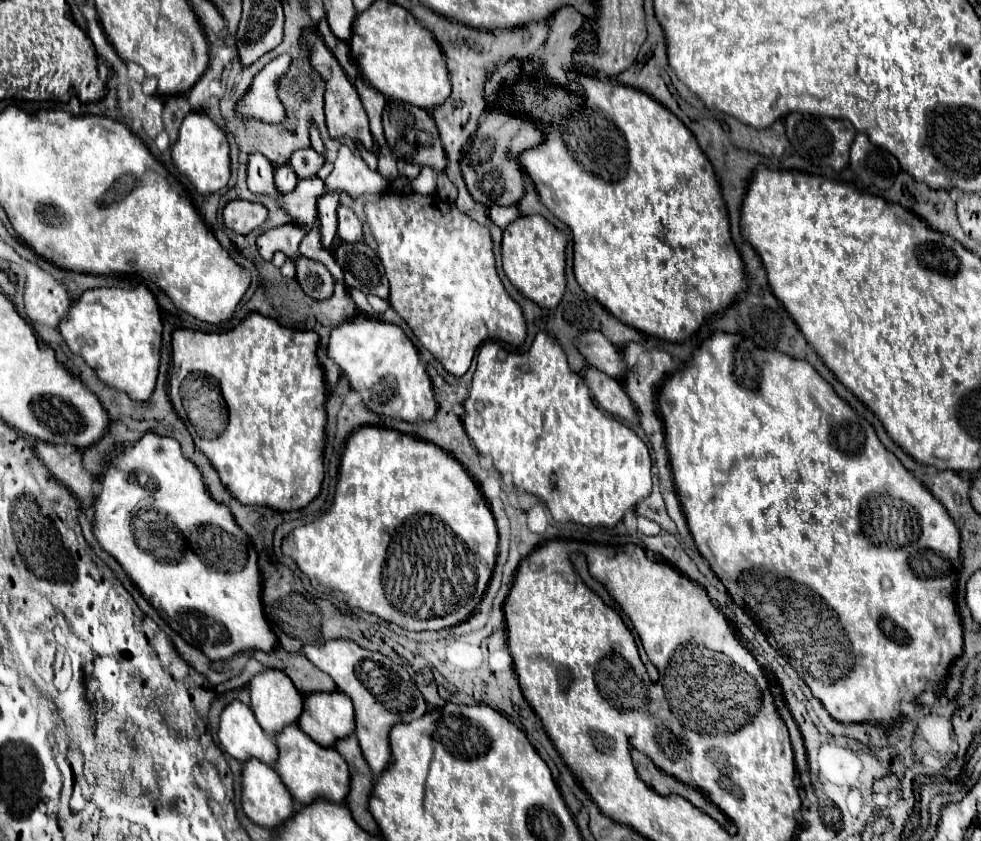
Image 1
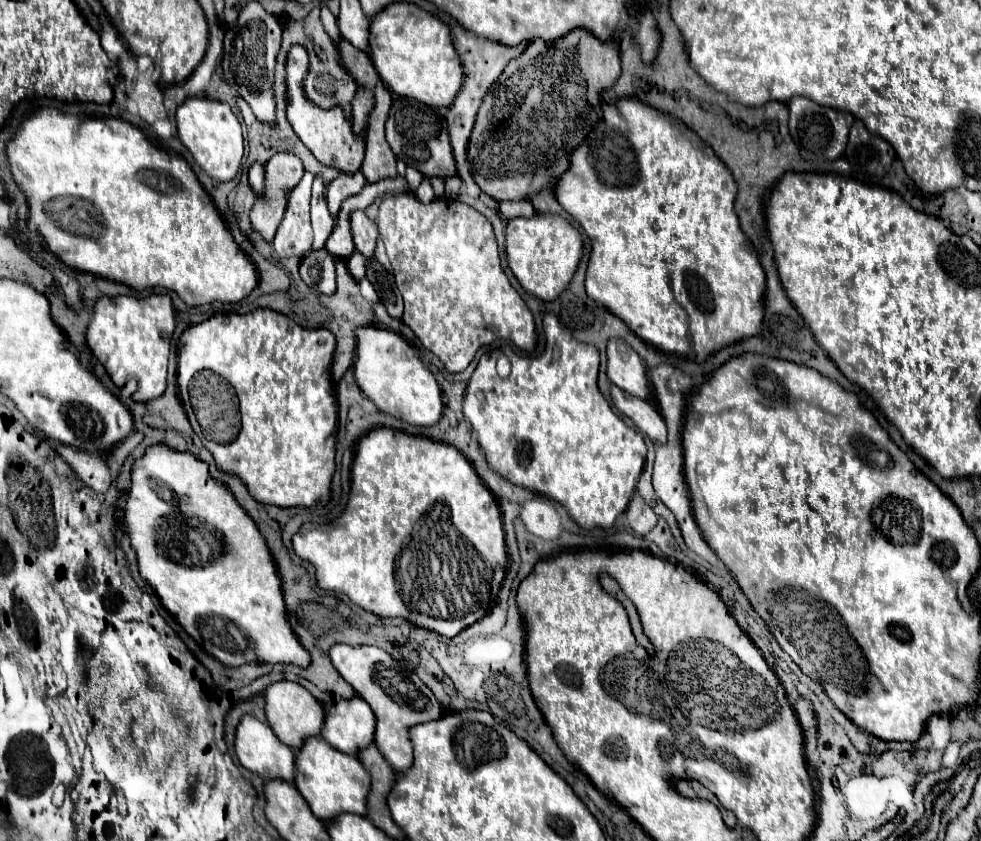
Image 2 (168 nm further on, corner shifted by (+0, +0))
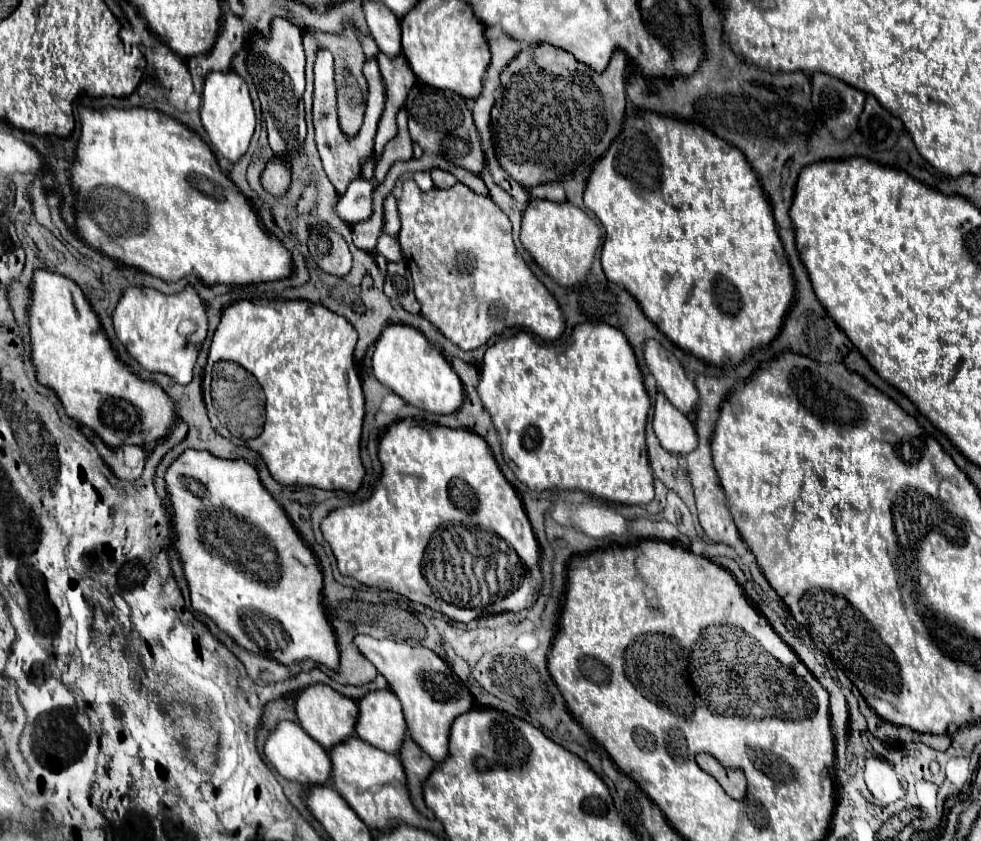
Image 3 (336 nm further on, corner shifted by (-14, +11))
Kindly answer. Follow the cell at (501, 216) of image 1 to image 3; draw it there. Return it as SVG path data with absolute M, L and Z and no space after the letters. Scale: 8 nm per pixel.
M542 184L542 186L534 186L528 190L534 198L548 198L548 200L554 200L554 202L564 202L566 200L566 194L564 194L564 188L562 184Z

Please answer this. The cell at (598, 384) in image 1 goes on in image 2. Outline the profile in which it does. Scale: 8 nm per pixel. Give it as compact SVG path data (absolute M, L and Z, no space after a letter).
M610 385L610 397L612 397L612 403L616 405L616 409L624 417L632 419L632 423L644 435L648 435L654 443L664 441L666 427L664 427L664 421L660 419L660 413L656 411L656 405L652 405L650 401L644 401L640 397L634 397L616 385Z

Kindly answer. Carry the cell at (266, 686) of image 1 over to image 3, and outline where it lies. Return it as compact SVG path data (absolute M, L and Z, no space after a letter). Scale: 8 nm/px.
M308 686L300 690L298 700L296 700L296 714L300 726L326 750L332 750L336 744L348 740L354 736L354 726L358 720L358 704L352 698L346 698L332 690L330 686Z

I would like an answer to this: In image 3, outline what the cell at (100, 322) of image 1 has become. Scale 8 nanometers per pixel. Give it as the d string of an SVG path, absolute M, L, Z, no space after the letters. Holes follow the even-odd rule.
M186 286L182 292L178 294L162 294L154 288L126 288L116 310L114 310L114 330L120 338L120 342L126 346L126 350L138 360L138 364L148 370L148 372L160 372L160 374L168 374L172 376L176 382L180 384L188 384L192 380L192 370L200 352L200 346L206 338L206 330L208 330L208 316L206 316L206 304L204 300L198 296L198 292L192 286ZM184 322L192 322L194 326L194 336L192 330L184 330L182 324Z

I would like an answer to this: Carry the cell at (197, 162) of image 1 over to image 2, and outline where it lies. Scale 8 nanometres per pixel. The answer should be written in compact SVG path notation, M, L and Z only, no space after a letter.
M192 97L178 107L176 121L178 121L180 143L192 153L200 169L218 183L232 181L240 169L240 161L244 155L244 135L230 105L220 101L210 101L204 97Z

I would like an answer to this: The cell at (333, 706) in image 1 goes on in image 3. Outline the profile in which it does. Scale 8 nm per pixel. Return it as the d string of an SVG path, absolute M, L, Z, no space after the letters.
M376 690L360 702L356 736L384 752L398 754L402 740L408 736L402 704L392 690Z

